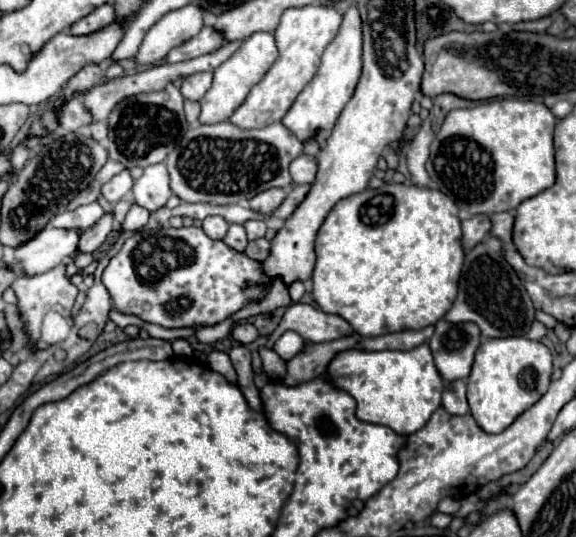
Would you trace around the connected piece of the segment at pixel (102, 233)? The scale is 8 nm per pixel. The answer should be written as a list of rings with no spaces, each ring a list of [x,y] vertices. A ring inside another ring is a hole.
[[[105,214],[105,216],[101,218],[101,222],[97,222],[97,226],[93,226],[93,230],[87,230],[85,234],[81,234],[79,246],[77,246],[77,250],[75,250],[75,256],[77,256],[79,252],[83,254],[83,252],[93,252],[93,250],[97,250],[111,232],[113,232],[113,216],[111,216],[111,214]]]

